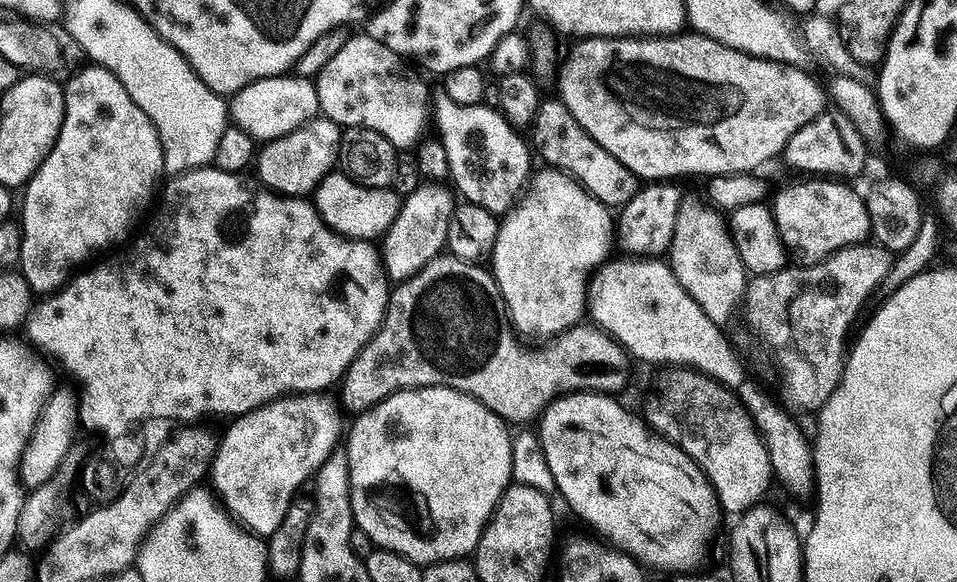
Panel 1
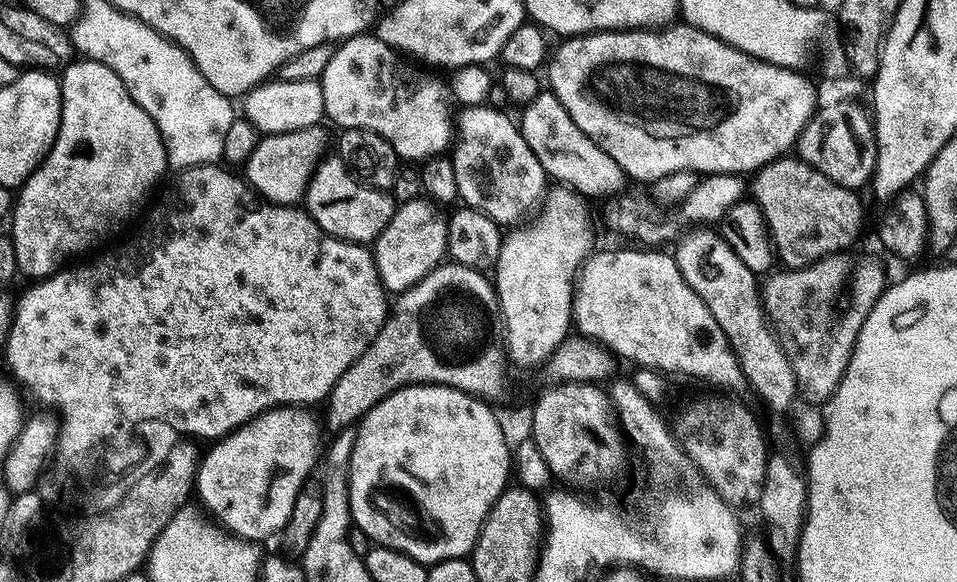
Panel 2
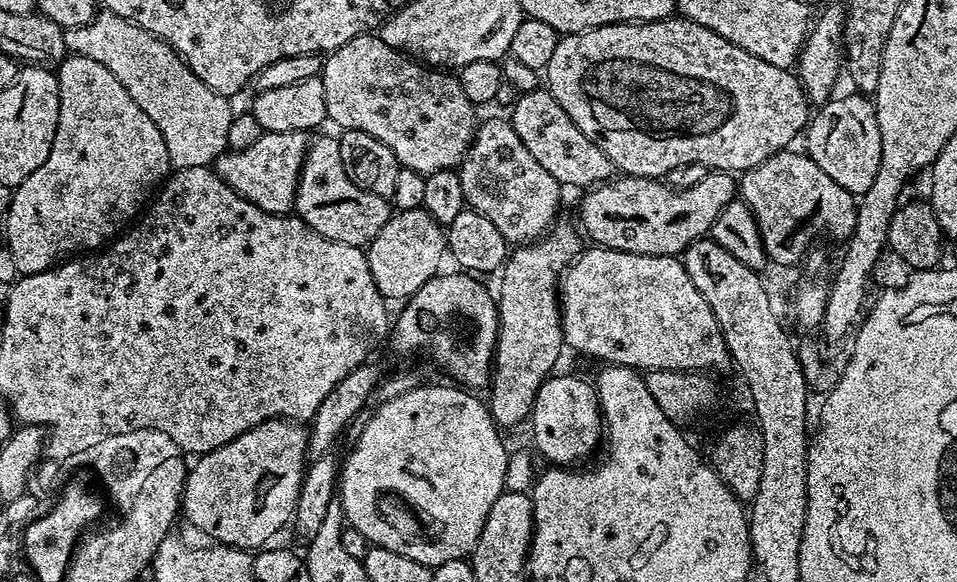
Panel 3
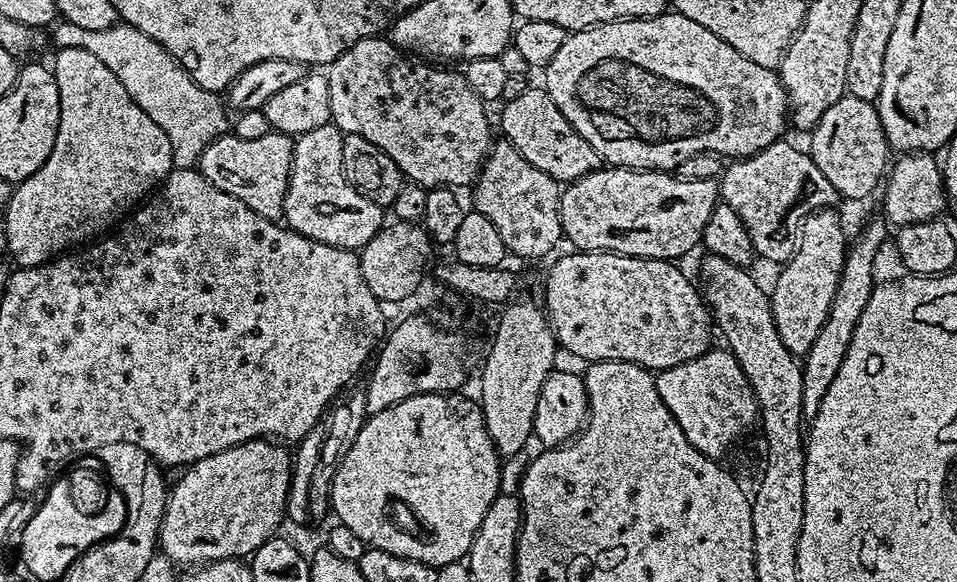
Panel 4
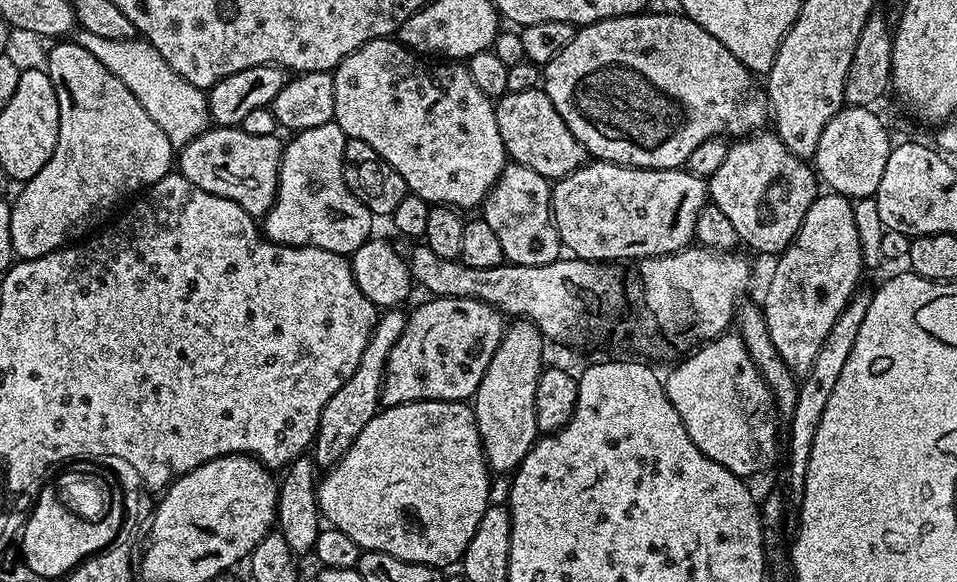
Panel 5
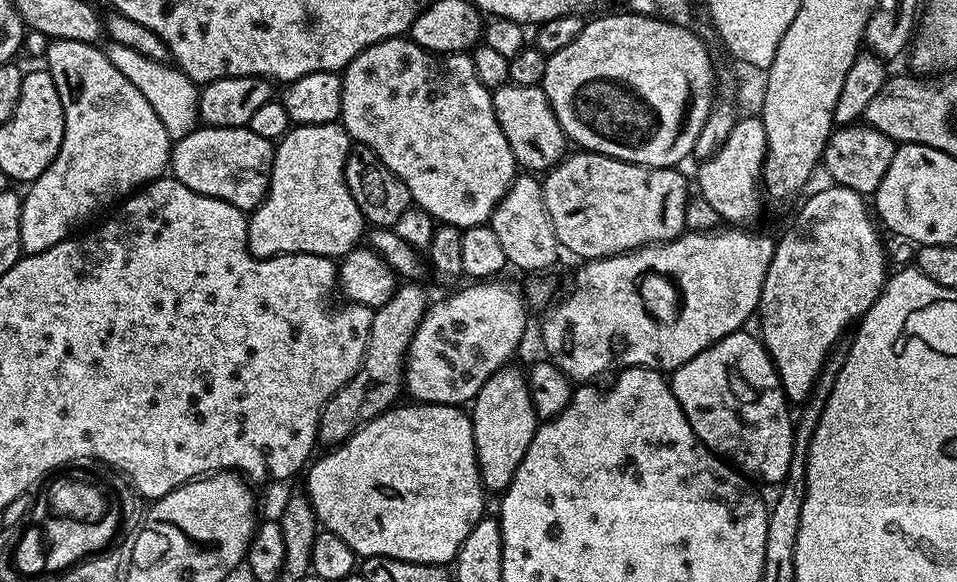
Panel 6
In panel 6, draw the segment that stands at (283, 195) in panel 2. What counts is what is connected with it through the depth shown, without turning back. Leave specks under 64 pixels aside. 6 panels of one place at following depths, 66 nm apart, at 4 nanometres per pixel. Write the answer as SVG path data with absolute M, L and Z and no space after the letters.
M197 126L190 134L175 141L170 153L170 172L178 182L203 196L230 202L241 212L251 213L268 193L268 179L272 173L273 141L254 134L247 126L243 128L210 128Z

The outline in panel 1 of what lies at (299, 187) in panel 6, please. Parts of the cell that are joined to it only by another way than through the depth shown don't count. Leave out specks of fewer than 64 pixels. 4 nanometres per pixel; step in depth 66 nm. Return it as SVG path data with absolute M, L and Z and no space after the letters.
M333 170L316 187L314 203L326 226L333 228L339 236L372 242L383 237L396 221L402 197L392 188L367 188L344 175L343 171Z

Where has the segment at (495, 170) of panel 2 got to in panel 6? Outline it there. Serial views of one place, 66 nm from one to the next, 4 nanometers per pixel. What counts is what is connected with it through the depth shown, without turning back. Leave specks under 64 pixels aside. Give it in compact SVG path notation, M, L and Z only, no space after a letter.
M520 174L512 181L506 194L492 211L490 227L498 238L498 243L506 254L509 265L514 269L521 268L528 274L540 274L543 268L548 268L559 256L562 249L556 240L552 223L548 217L544 202L544 185L535 175Z

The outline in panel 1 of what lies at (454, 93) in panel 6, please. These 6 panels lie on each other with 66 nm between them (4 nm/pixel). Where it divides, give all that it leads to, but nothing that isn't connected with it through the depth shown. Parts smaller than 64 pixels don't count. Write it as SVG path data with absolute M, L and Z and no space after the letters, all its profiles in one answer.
M367 34L349 35L345 44L314 77L323 119L332 120L344 128L369 128L385 136L396 149L411 149L421 139L424 119L427 121L430 116L430 90L414 73L408 72L407 66L409 67L405 57L390 50L390 46L386 46L381 40L370 38Z

